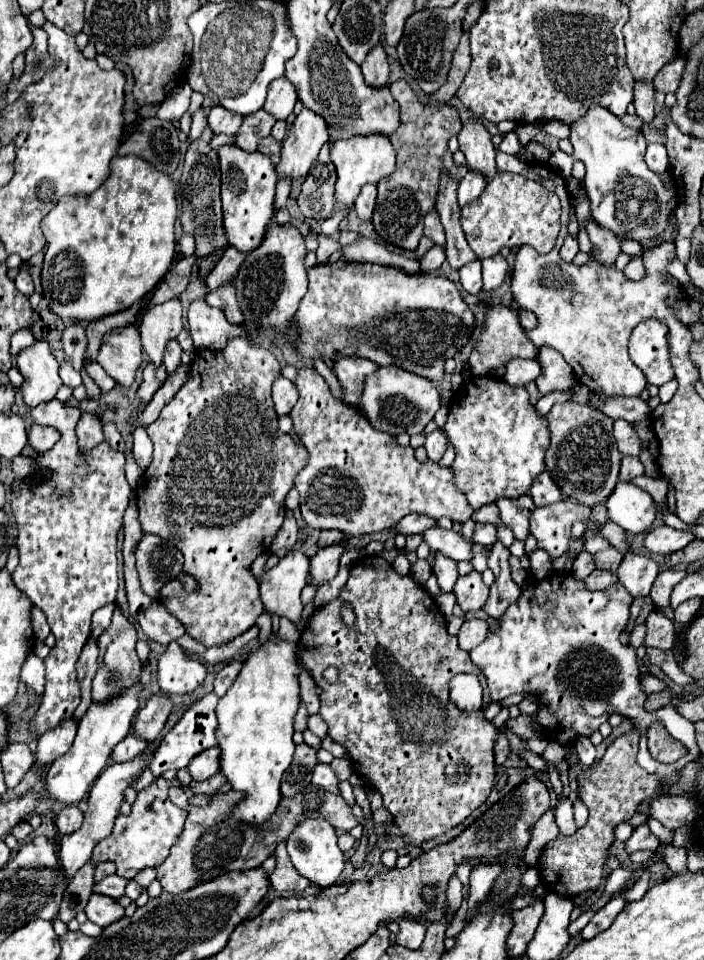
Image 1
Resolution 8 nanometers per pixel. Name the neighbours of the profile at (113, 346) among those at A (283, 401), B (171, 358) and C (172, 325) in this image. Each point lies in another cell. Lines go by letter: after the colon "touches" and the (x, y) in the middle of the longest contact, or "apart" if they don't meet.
A: apart
B: apart
C: touches (139, 337)

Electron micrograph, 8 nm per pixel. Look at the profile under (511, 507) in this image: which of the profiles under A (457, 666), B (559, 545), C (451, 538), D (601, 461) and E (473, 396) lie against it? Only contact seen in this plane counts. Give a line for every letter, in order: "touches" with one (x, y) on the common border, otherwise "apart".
A: apart
B: touches (530, 520)
C: apart
D: apart
E: touches (512, 497)

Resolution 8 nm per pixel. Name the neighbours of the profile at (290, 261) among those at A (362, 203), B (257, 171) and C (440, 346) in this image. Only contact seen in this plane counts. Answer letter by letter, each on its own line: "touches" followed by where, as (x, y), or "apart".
A: apart
B: touches (261, 240)
C: touches (303, 296)

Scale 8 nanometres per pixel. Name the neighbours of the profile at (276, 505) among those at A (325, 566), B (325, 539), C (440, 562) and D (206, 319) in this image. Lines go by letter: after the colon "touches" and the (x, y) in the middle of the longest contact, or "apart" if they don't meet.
A: apart
B: apart
C: apart
D: touches (221, 348)

